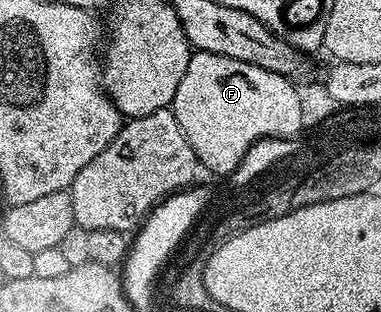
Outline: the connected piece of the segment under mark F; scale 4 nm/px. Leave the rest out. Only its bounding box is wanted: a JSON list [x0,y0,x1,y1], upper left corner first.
[170,52,304,178]

